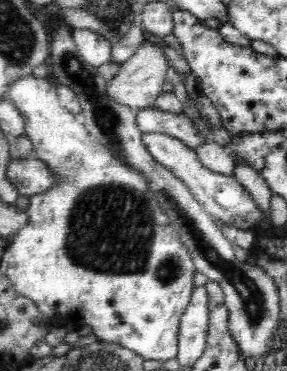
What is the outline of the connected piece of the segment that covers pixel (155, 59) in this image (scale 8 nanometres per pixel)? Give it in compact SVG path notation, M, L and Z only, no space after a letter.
M145 39L136 49L134 55L120 65L117 75L106 82L106 93L110 99L131 109L142 110L154 107L157 96L163 91L163 83L167 80L168 68L169 63L163 48Z

